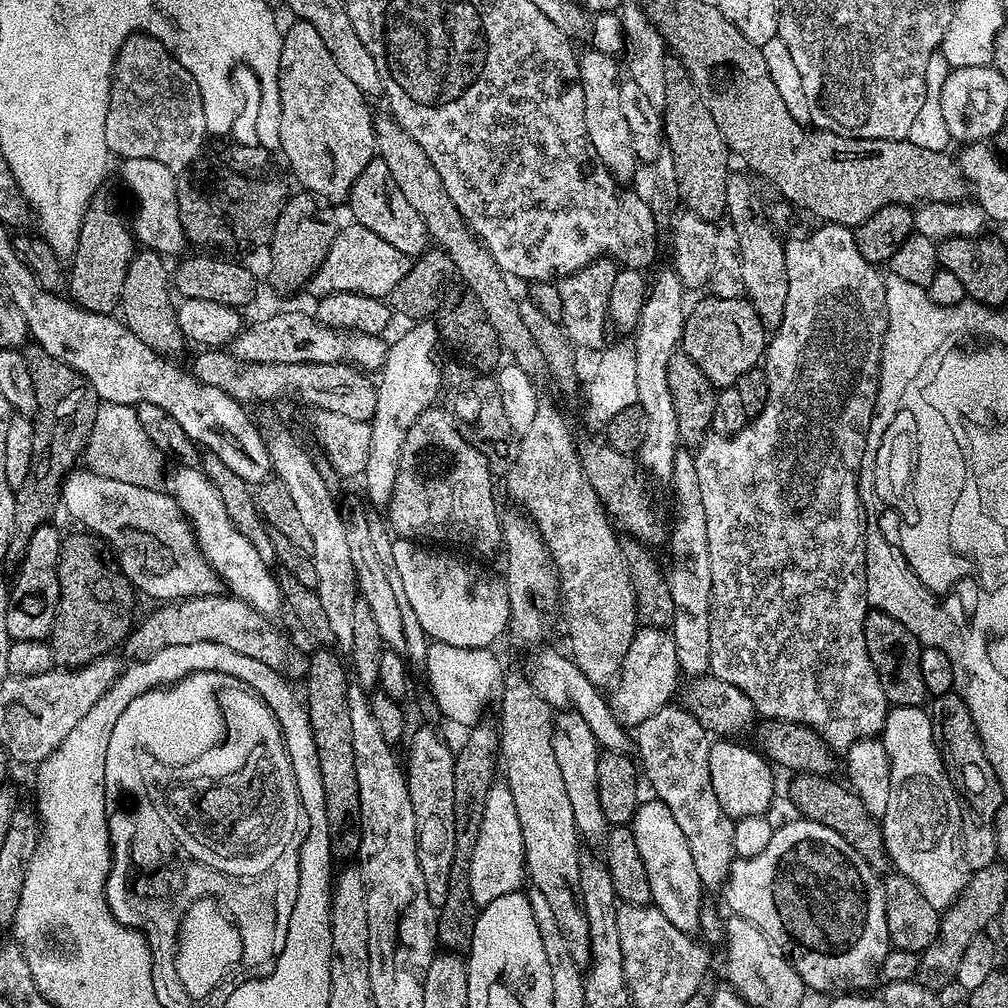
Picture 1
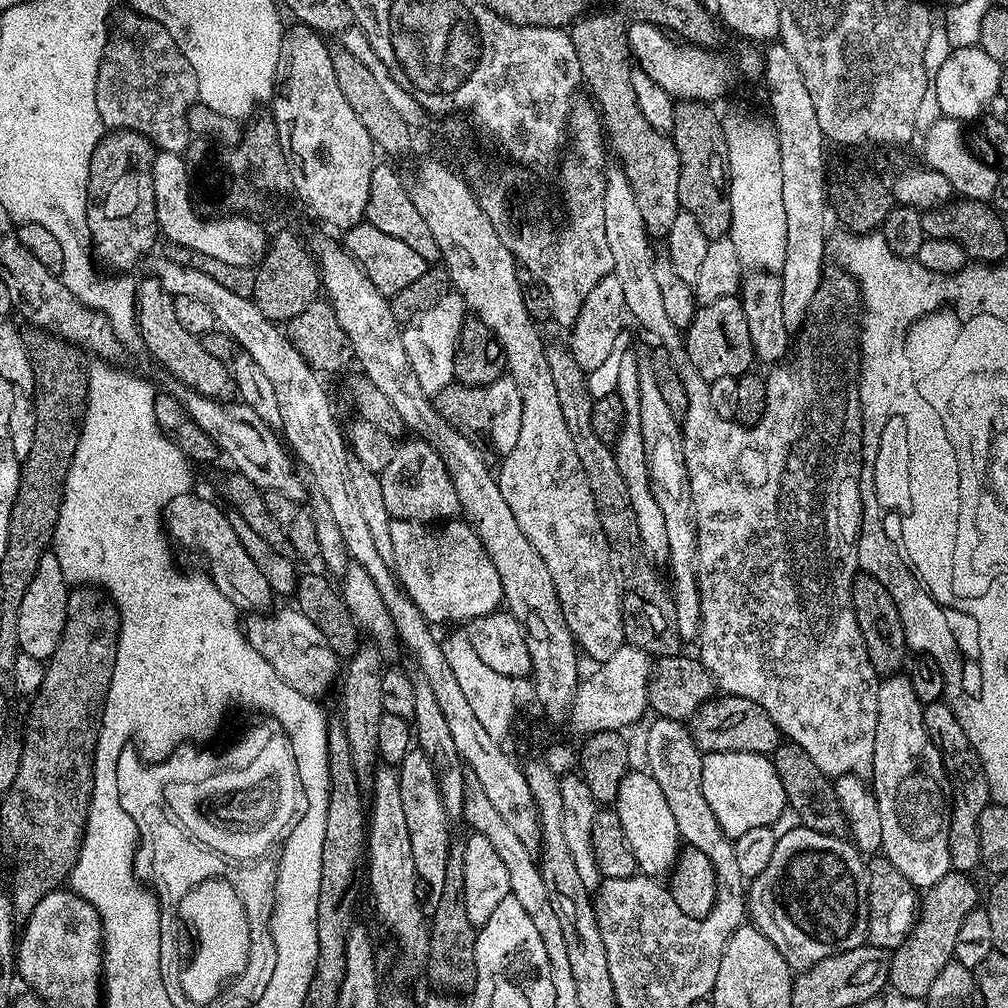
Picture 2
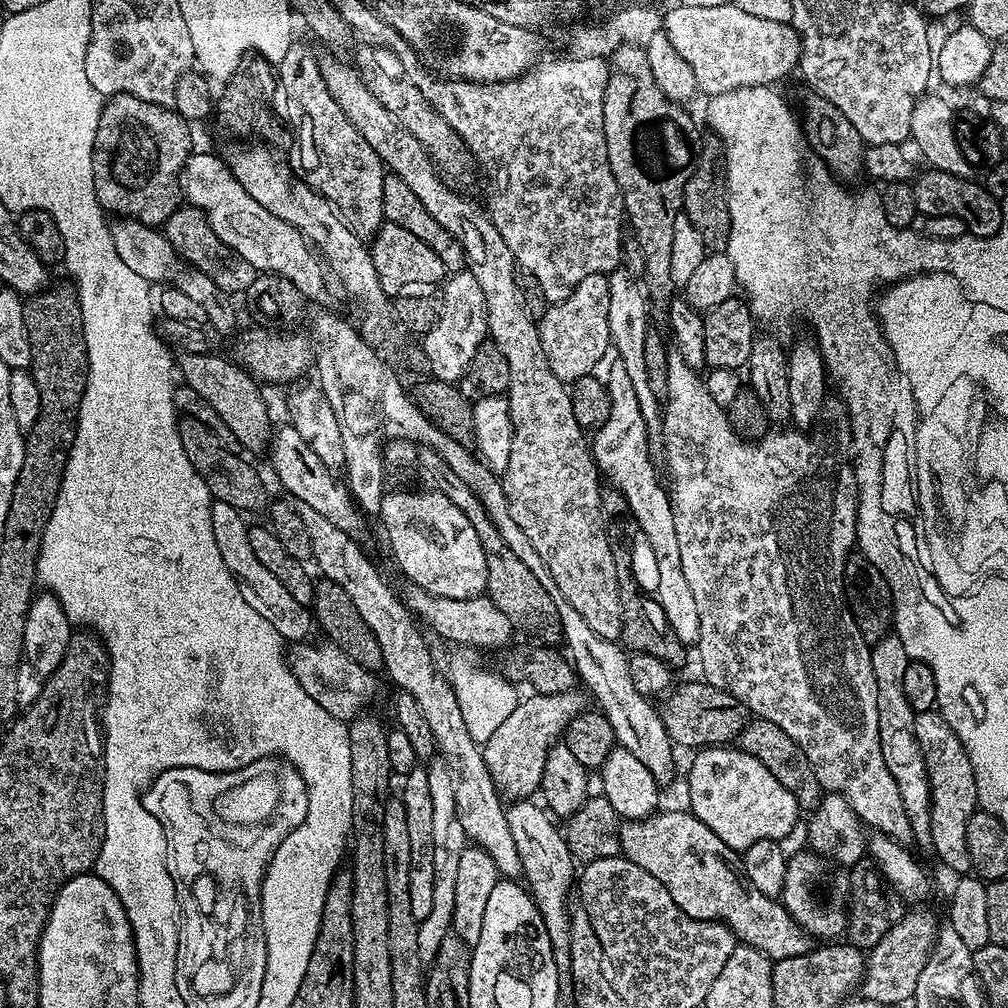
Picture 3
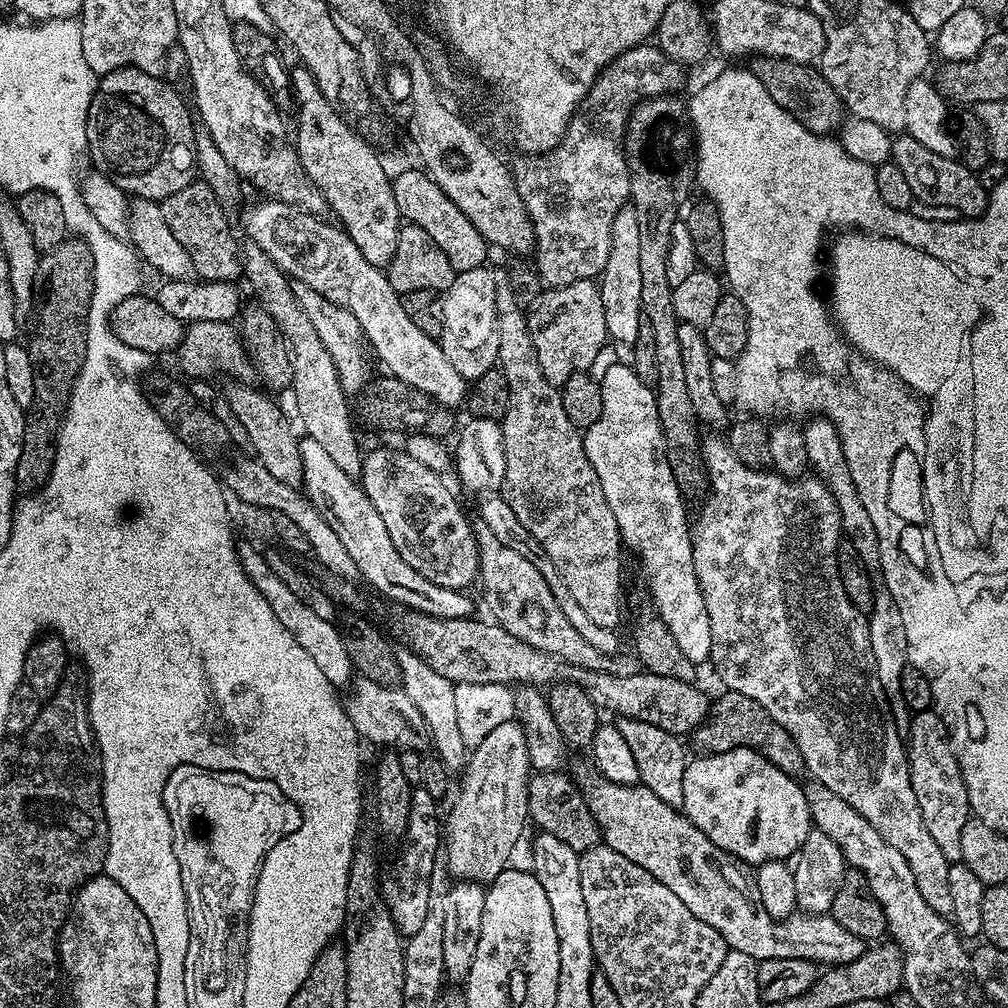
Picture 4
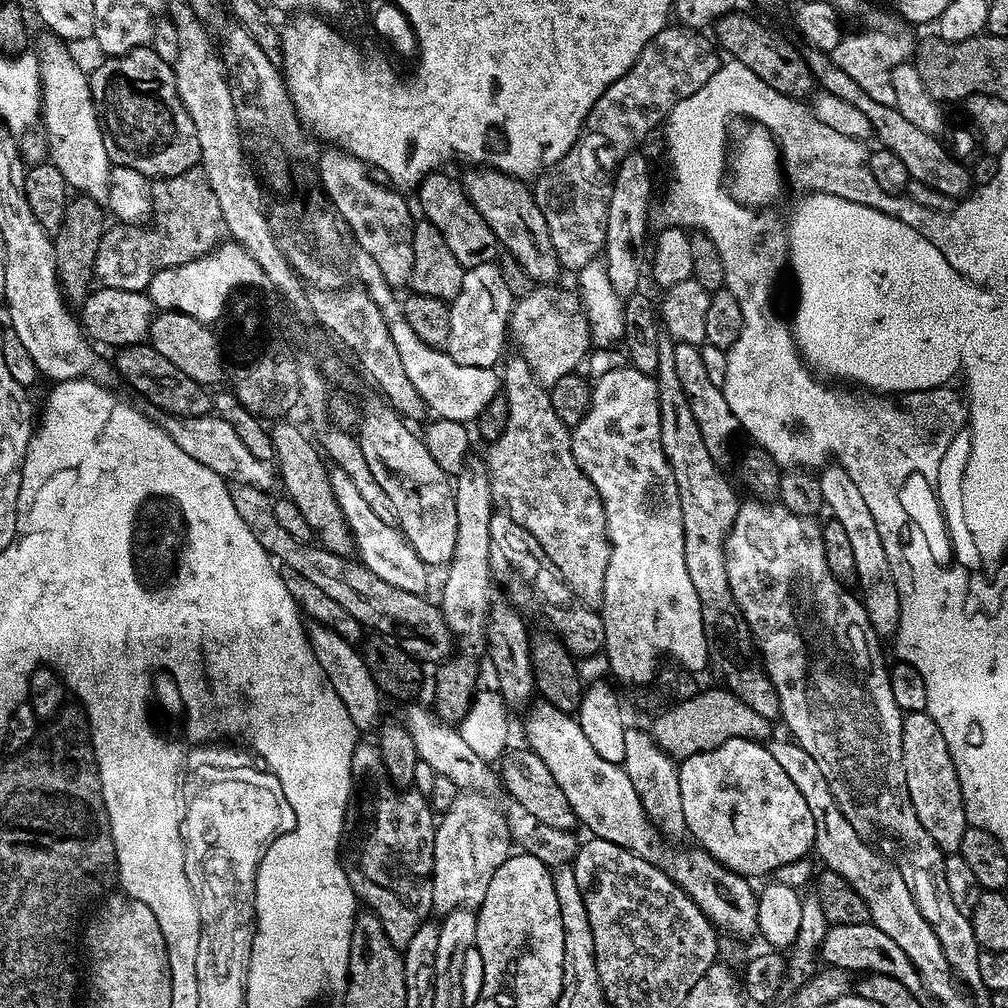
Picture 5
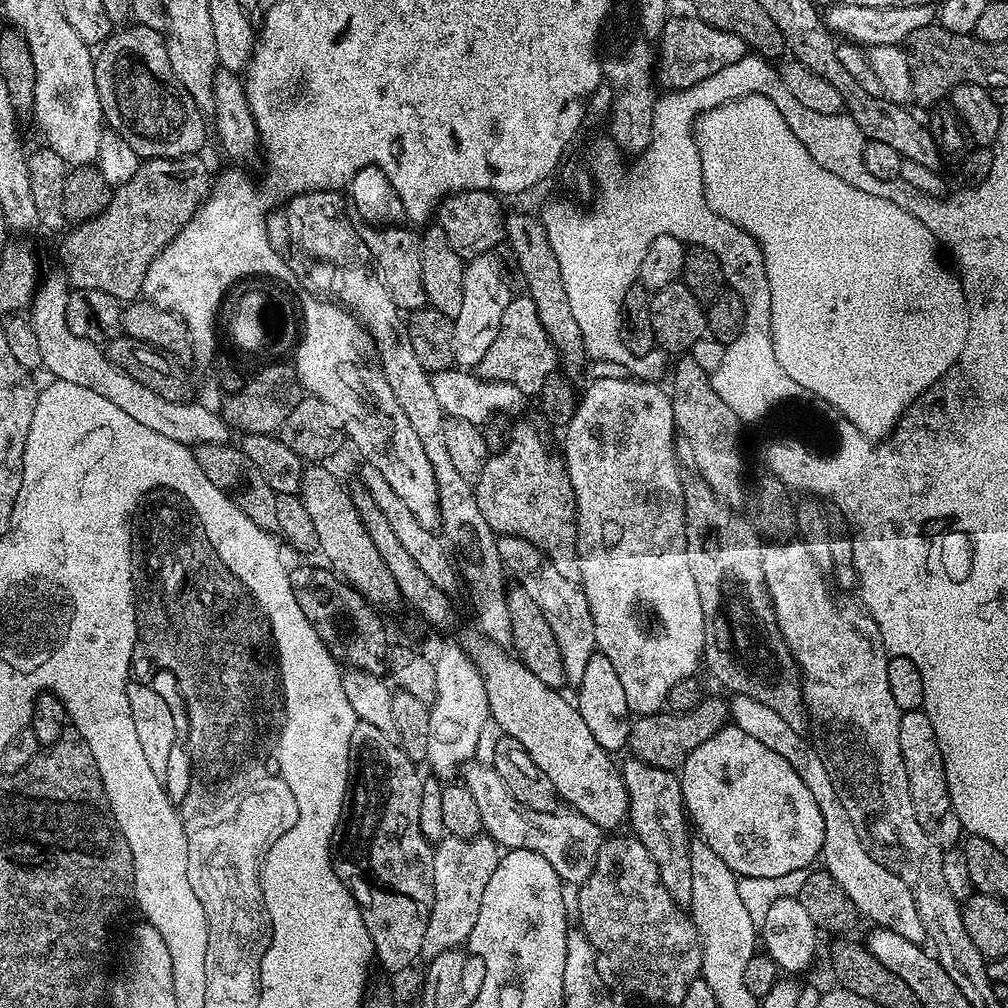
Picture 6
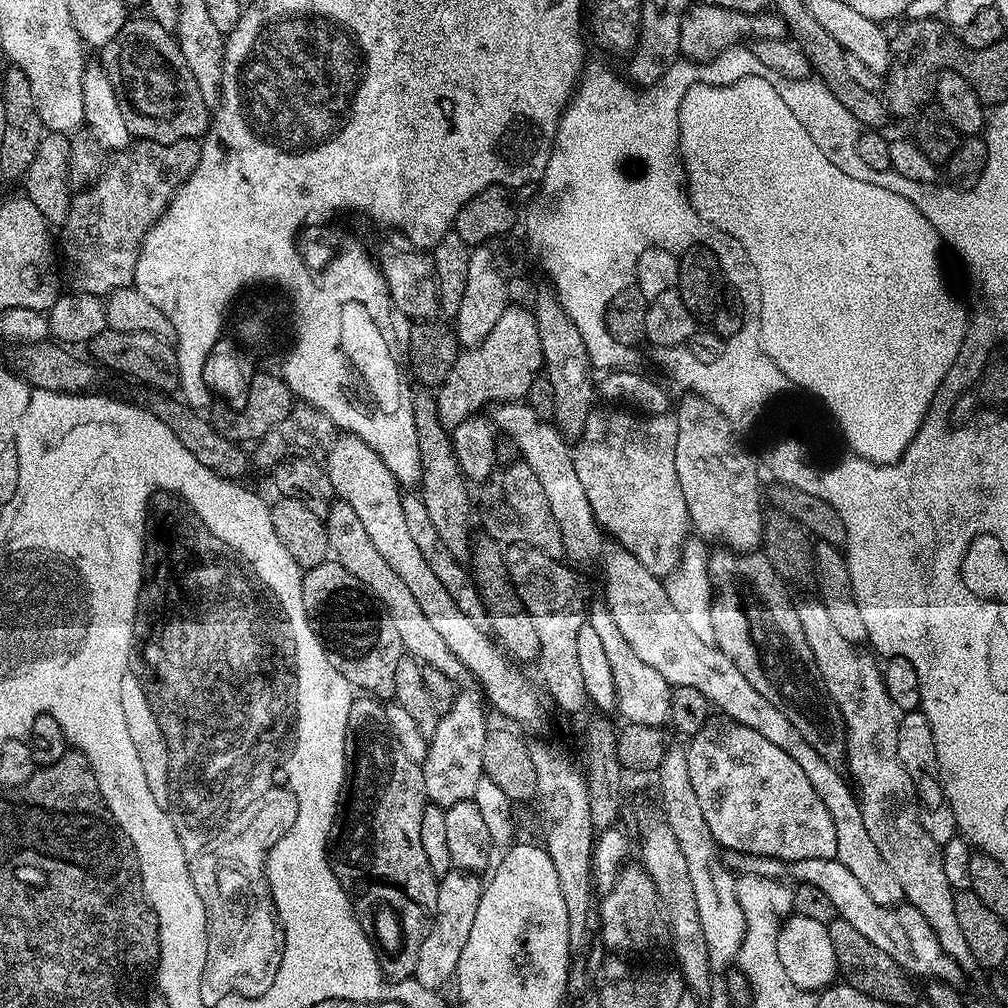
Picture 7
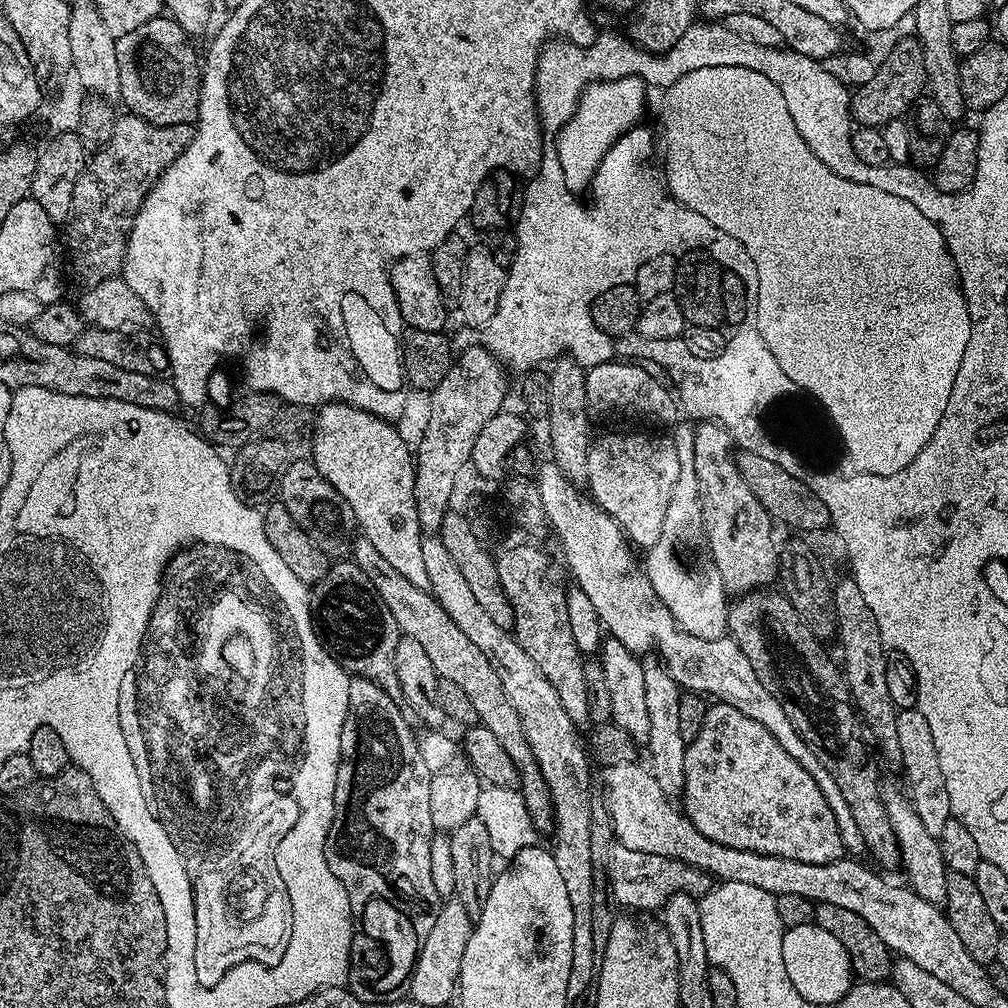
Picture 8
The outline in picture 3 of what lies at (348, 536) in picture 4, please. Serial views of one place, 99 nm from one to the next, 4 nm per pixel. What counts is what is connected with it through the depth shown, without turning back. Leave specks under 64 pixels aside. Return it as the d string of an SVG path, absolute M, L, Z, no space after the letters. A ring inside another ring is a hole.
M284 422L277 432L275 429L271 433L270 452L271 448L272 468L276 471L281 486L292 495L293 501L306 502L306 506L311 506L312 509L318 510L318 514L330 518L330 522L334 522L334 526L338 526L338 530L353 534L359 533L362 512L357 507L356 501L353 500L347 487L340 480L339 484L332 477L333 469L324 464L322 458L318 458L318 454L314 454L314 450L310 450L306 438L302 438L302 434L298 434L298 430L294 430L294 426L290 422ZM405 583L403 587L402 601L404 607L408 609L421 625L429 624L442 639L449 640L452 646L465 645L476 650L483 650L482 648L500 648L512 636L514 623L494 604L487 594L459 600L458 598L438 598L437 596L432 596L416 584Z

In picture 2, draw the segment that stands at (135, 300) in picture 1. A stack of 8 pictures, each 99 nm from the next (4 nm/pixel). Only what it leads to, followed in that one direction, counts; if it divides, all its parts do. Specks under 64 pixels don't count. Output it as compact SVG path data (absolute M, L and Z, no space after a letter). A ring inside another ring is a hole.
M155 278L149 280L140 280L136 285L136 318L135 323L140 328L140 336L144 339L144 344L148 347L148 352L173 376L176 380L181 380L188 390L201 392L203 396L209 396L215 400L225 402L231 401L234 396L234 385L232 382L232 373L229 365L218 358L214 358L208 351L205 351L200 345L200 337L190 334L190 330L186 330L182 326L182 322L178 322L178 314L174 314L174 297L166 291Z

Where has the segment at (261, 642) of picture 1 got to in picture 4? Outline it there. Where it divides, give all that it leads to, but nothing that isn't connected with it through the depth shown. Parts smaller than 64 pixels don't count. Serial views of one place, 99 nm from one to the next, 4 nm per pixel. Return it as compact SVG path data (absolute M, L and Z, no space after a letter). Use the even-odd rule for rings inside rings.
M356 678L351 681L348 690L348 697L345 695L342 700L344 712L350 718L361 741L384 744L380 746L388 750L420 750L423 749L423 744L429 743L430 737L425 729L422 714L418 706L410 702L403 687Z

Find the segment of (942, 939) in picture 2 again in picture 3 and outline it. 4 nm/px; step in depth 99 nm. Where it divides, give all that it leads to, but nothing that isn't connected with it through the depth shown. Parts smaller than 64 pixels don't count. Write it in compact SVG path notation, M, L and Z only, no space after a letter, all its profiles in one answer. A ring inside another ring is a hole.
M916 906L913 912L905 911L900 921L889 932L882 934L882 942L875 944L867 953L864 965L864 979L860 982L859 995L866 1000L878 1002L881 1006L904 1004L913 999L918 990L918 977L922 966L926 966L928 955L936 944L938 923L928 906Z

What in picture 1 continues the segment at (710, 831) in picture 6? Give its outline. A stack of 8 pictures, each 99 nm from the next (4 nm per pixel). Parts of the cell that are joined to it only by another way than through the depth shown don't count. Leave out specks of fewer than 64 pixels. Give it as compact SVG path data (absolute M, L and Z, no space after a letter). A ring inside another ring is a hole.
M720 738L710 750L710 782L714 782L714 794L718 794L718 806L728 816L741 820L747 816L762 816L772 804L776 784L772 781L773 765L755 747L747 748L728 738Z

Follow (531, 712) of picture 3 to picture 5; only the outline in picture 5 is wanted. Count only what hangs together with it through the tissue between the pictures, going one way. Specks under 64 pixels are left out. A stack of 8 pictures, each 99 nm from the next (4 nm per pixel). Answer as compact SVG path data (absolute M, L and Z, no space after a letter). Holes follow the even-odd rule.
M461 791L454 802L439 817L434 834L434 866L432 867L433 904L440 914L447 914L459 908L479 909L482 898L490 886L490 878L498 871L498 866L506 862L514 852L514 841L503 811L491 804L483 792Z

